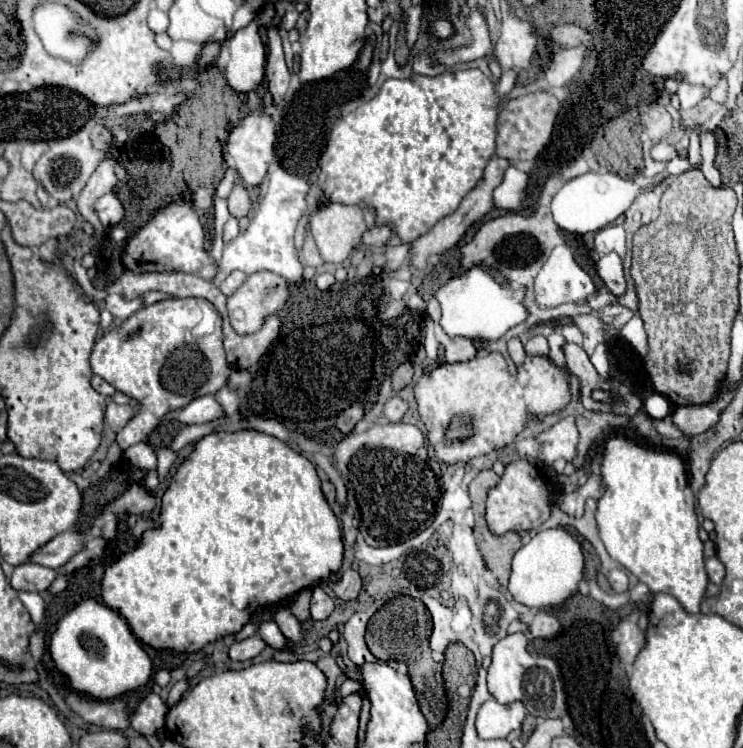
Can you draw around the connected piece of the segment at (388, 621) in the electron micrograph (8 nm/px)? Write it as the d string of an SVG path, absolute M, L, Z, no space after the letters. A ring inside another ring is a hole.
M394 596L370 618L366 630L366 644L378 660L398 660L406 664L418 706L428 726L436 728L442 724L446 716L446 692L440 676L440 664L436 664L430 656L428 646L430 634L432 634L432 618L426 606L412 596Z

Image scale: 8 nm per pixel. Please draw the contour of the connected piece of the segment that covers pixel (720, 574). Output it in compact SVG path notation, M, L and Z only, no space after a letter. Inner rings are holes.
M708 558L708 560L706 560L706 572L708 572L708 580L710 580L712 584L716 584L716 586L722 584L722 580L724 580L724 566L722 566L720 560Z

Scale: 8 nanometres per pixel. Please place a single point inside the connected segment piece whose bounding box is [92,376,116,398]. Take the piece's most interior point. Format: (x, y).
(102, 386)

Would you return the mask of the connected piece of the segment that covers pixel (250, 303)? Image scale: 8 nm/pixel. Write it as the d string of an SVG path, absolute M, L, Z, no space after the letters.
M256 272L246 278L246 282L228 296L228 316L230 324L238 334L252 334L262 328L264 320L272 314L278 314L290 298L290 282L274 272Z

